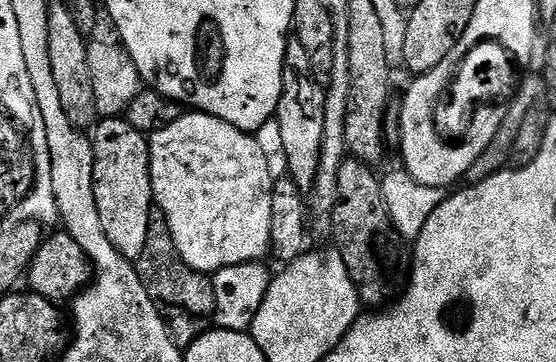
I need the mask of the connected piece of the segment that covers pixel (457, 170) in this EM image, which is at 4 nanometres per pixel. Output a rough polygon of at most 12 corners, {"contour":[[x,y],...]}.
{"contour":[[503,106],[441,141],[432,117],[406,119],[403,170],[422,185],[459,184],[494,141]]}

